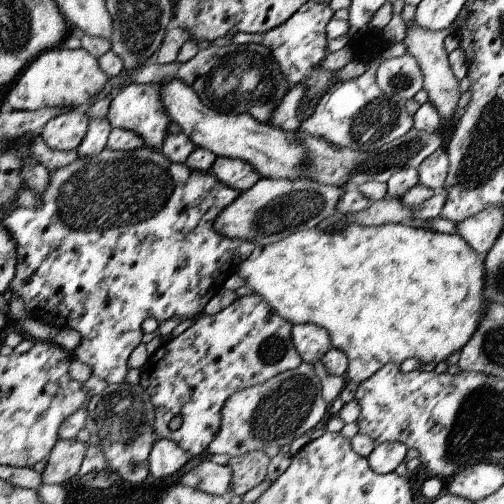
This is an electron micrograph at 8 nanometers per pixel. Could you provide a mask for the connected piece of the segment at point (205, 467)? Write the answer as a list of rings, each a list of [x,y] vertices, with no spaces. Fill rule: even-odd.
[[[200,462],[188,474],[180,478],[181,485],[197,489],[212,495],[232,496],[231,492],[232,470],[228,465],[219,466],[214,462]]]

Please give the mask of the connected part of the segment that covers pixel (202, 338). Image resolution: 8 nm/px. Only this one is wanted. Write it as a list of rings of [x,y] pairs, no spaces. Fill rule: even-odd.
[[[253,294],[237,298],[216,315],[202,314],[186,332],[164,342],[140,369],[139,383],[151,397],[155,409],[153,428],[158,438],[176,442],[190,459],[202,455],[219,434],[222,410],[230,396],[303,364],[293,346],[292,334],[293,325],[272,313],[269,305]],[[177,416],[182,418],[182,426],[178,430],[170,430],[170,421]]]

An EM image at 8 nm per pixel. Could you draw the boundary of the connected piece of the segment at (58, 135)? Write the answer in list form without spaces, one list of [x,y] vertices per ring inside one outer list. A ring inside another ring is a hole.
[[[82,107],[52,118],[41,131],[44,143],[58,151],[78,149],[87,132],[89,117]]]

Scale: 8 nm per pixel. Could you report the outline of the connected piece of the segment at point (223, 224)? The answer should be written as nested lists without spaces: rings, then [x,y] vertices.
[[[262,177],[248,191],[228,206],[215,221],[216,233],[227,238],[253,241],[258,248],[283,240],[290,232],[304,228],[315,228],[326,218],[335,216],[346,188],[335,185],[322,185],[309,179],[272,179]]]

